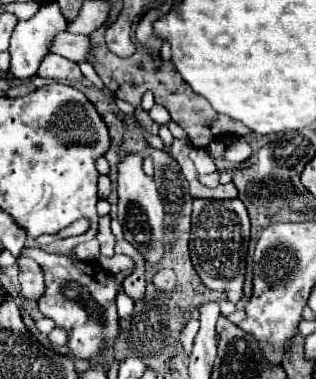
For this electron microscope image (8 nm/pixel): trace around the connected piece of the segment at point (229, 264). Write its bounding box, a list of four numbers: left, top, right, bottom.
[191,198,249,302]

